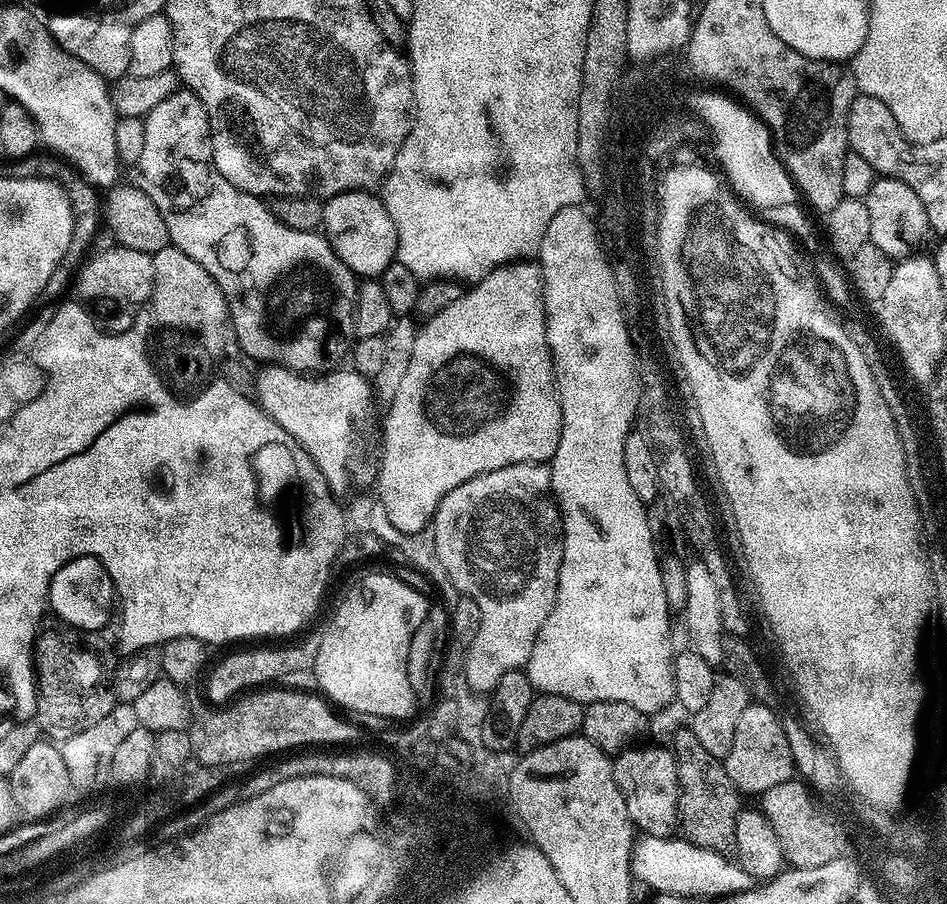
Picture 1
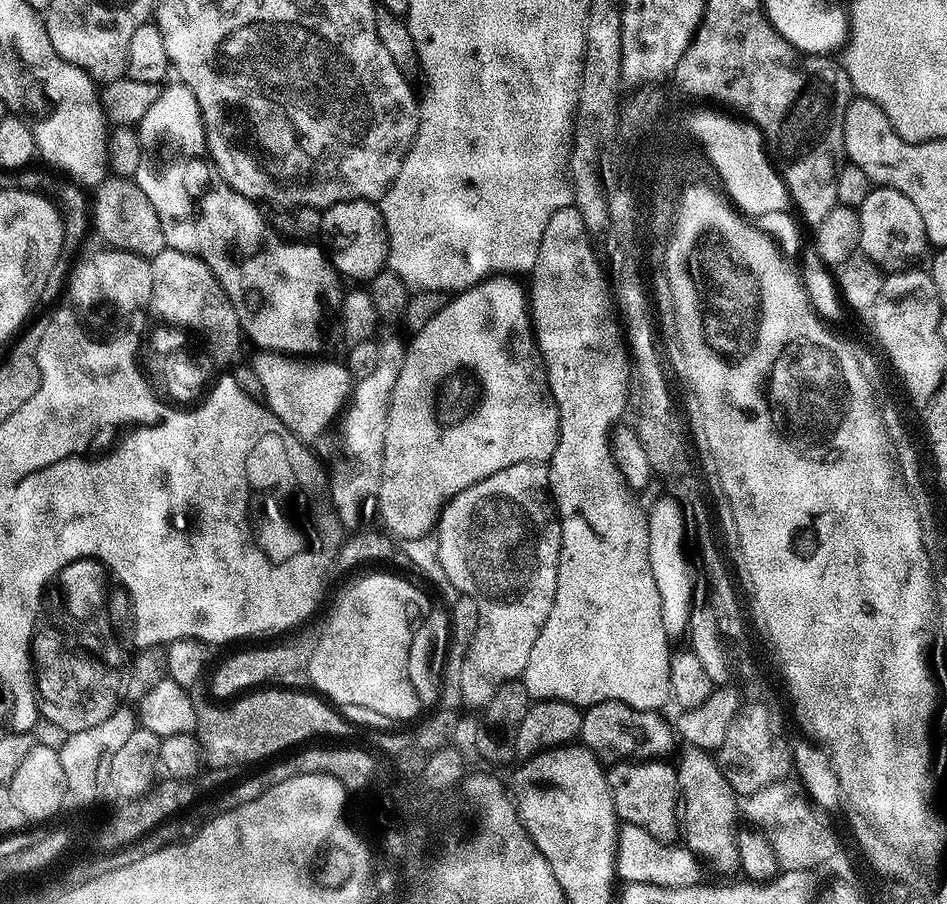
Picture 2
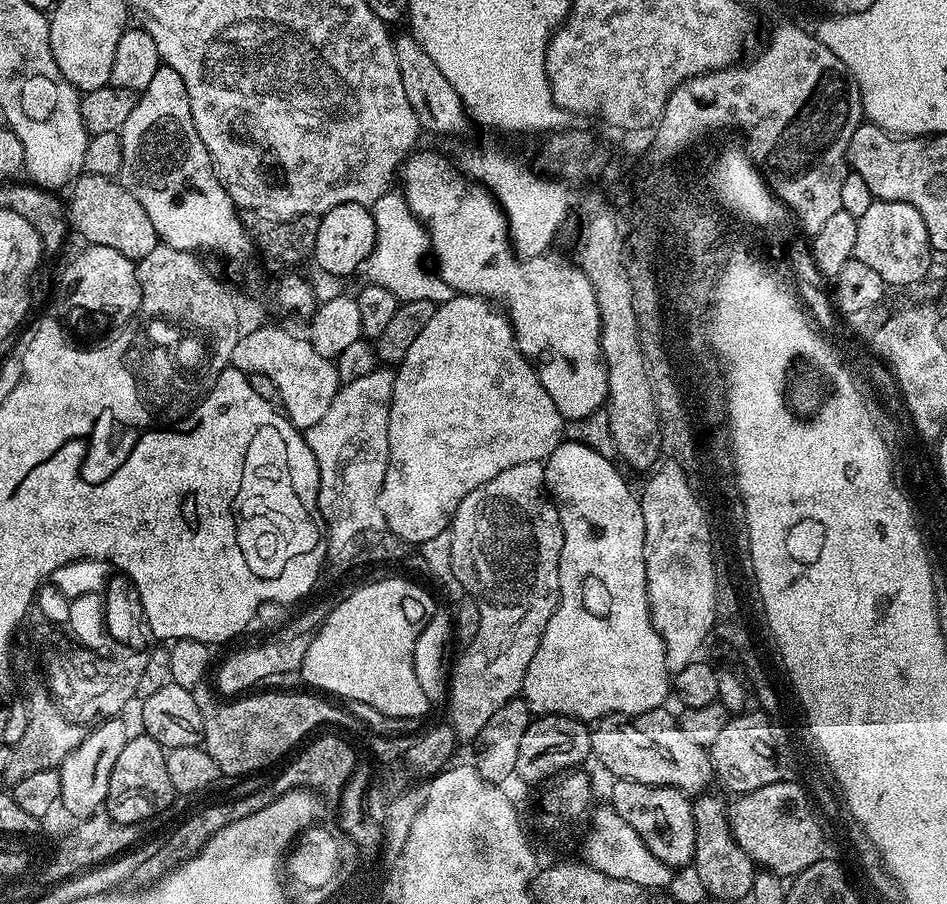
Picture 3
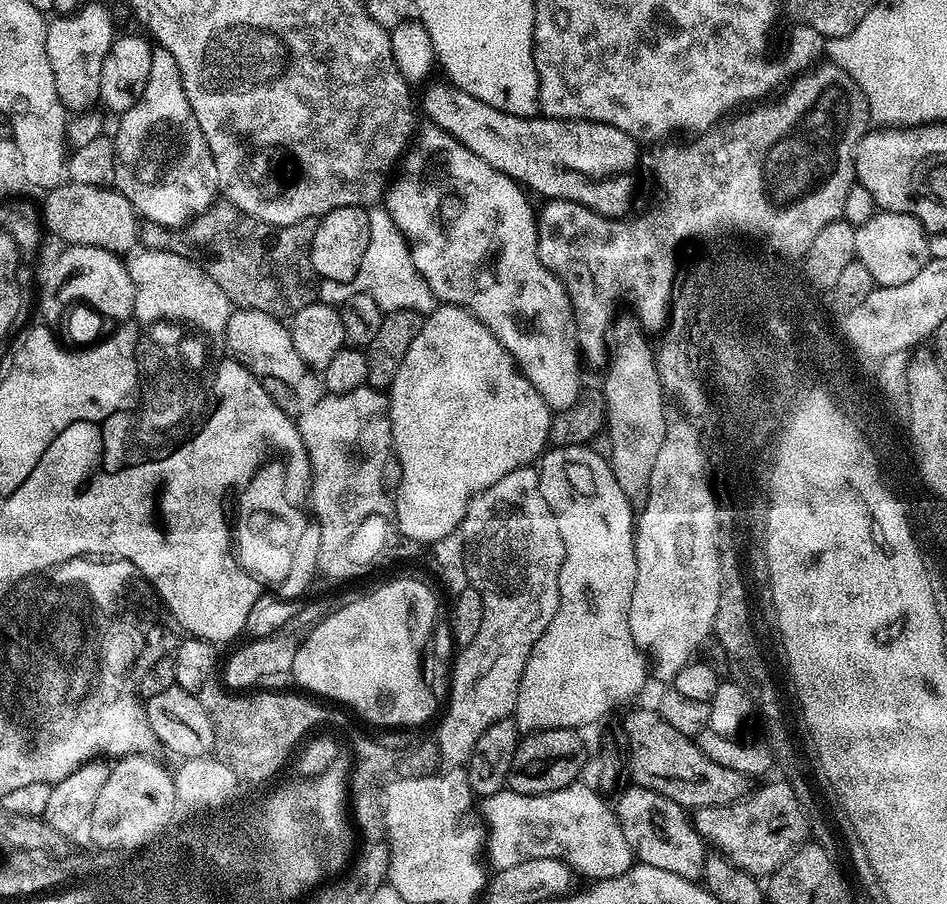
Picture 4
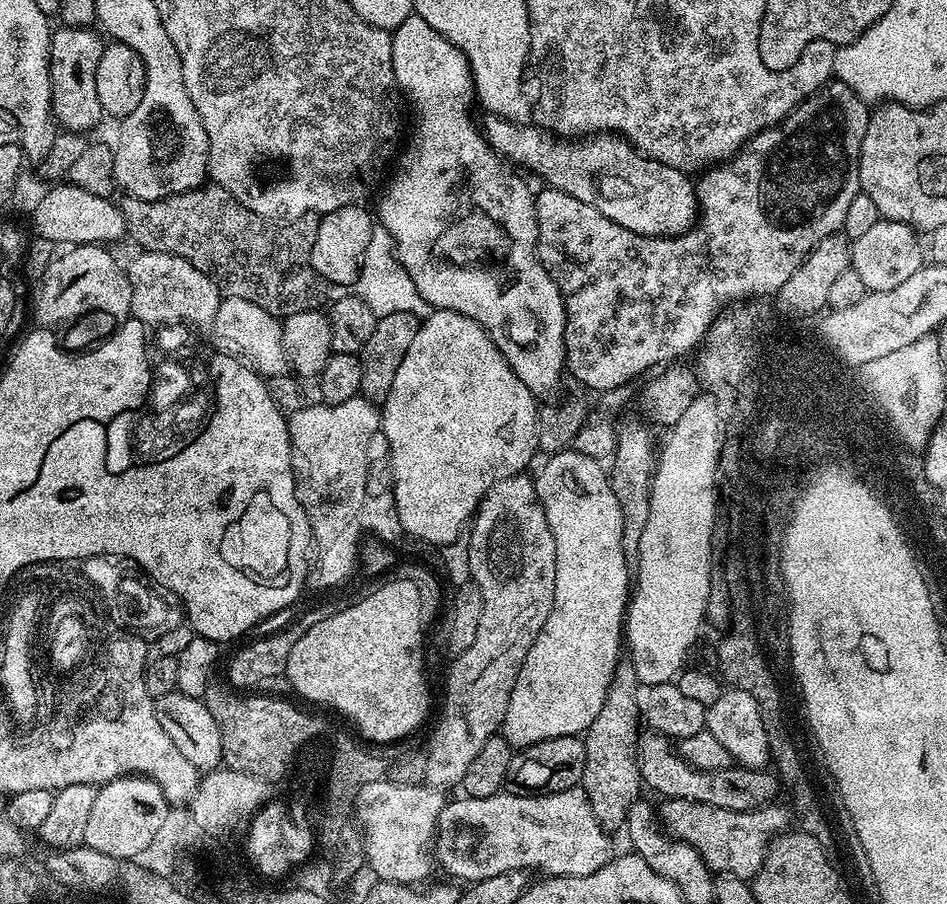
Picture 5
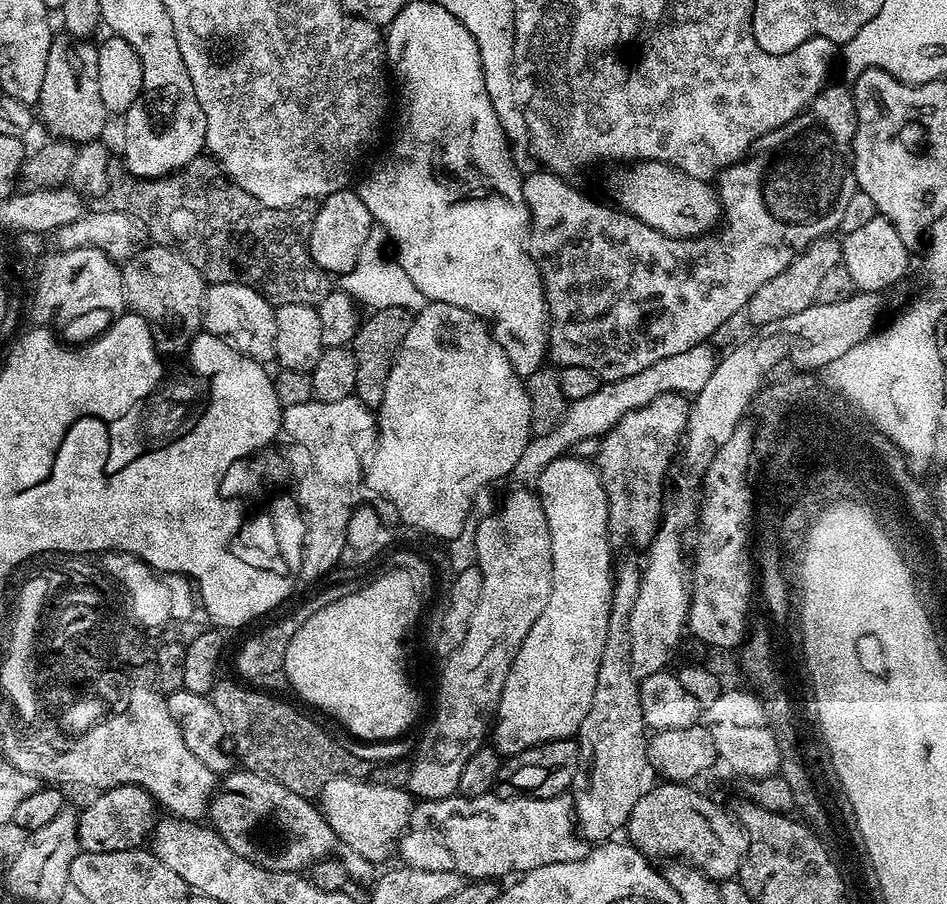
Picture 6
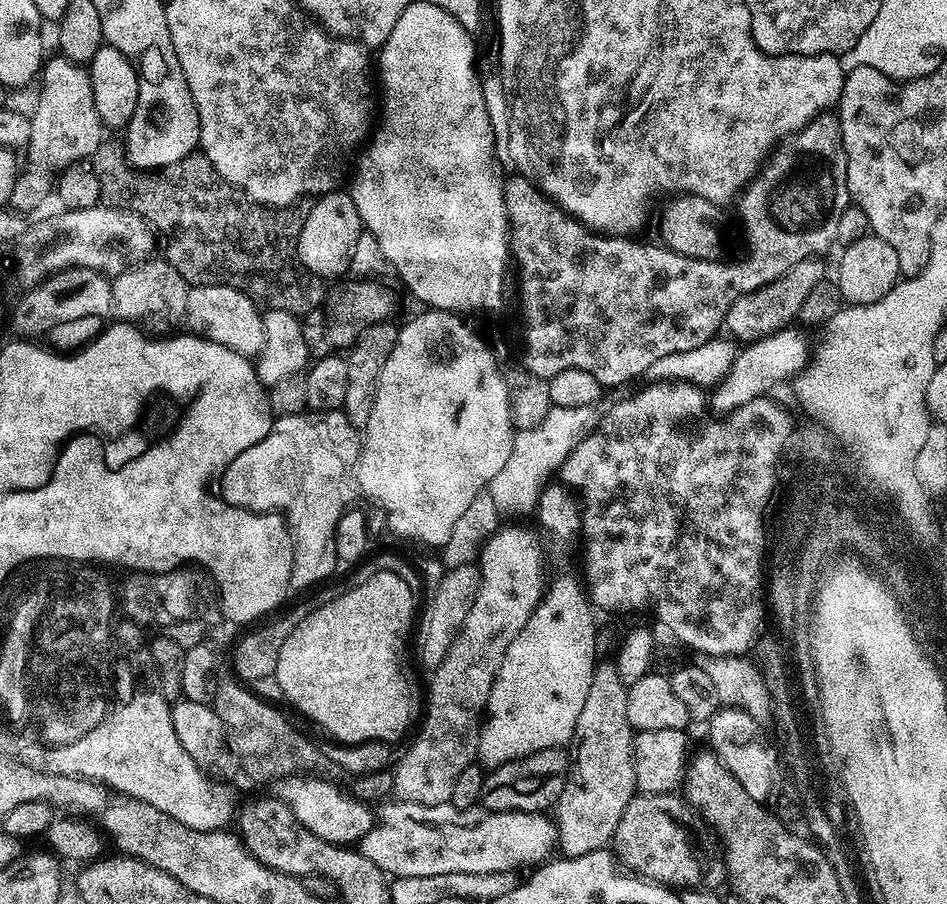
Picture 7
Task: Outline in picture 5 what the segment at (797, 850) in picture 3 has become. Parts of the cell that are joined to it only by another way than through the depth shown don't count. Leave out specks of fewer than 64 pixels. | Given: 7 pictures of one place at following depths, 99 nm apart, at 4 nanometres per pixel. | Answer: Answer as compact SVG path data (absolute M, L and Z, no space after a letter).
M677 796L665 799L661 804L664 805L659 805L658 820L669 836L694 846L713 873L736 876L746 881L751 881L758 874L769 844L789 831L794 820L791 811L787 807L784 809L780 802L764 804L753 812L706 806L702 802L690 802Z

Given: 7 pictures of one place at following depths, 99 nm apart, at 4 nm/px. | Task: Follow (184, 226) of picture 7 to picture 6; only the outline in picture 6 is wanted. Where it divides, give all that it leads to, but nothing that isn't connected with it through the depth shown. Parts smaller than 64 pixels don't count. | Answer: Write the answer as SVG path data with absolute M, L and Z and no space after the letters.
M201 154L177 172L172 172L169 176L157 176L154 180L141 180L123 166L109 167L106 200L112 203L109 205L115 211L127 212L133 221L139 222L143 231L152 235L153 245L175 248L182 253L190 262L190 266L194 266L194 270L198 270L198 274L203 276L208 284L245 284L266 297L268 303L273 306L317 306L330 291L329 273L314 263L308 244L302 244L302 238L294 238L290 234L286 238L282 234L282 226L286 224L300 226L300 214L307 214L309 209L304 206L292 209L267 208L246 190L239 188L234 181L229 180L220 165L207 155Z

